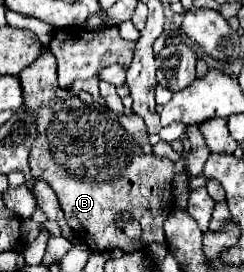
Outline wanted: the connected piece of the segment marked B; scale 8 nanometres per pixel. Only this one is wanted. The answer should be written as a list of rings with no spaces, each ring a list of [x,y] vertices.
[[[51,52],[41,54],[31,66],[27,66],[21,74],[21,88],[23,88],[23,106],[27,112],[35,114],[35,128],[39,130],[35,138],[35,146],[29,154],[31,174],[35,178],[45,180],[57,194],[63,214],[73,228],[73,234],[87,244],[93,252],[105,252],[113,248],[121,248],[123,252],[141,250],[141,242],[129,240],[123,230],[115,226],[115,216],[121,212],[129,212],[143,228],[145,242],[163,242],[163,222],[171,214],[175,206],[173,198],[173,162],[167,158],[157,158],[151,152],[149,134],[145,130],[143,118],[137,114],[113,114],[107,106],[101,104],[85,104],[77,96],[65,92],[57,84],[57,62]]]

